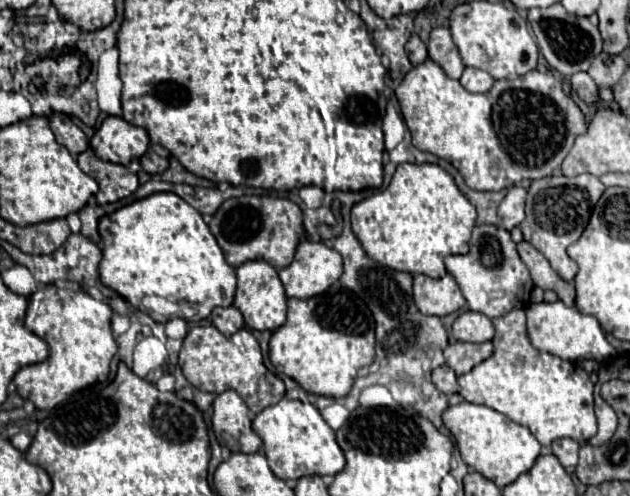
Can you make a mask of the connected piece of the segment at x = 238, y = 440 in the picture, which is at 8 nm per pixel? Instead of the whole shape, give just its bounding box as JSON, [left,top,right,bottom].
[212,390,262,452]

